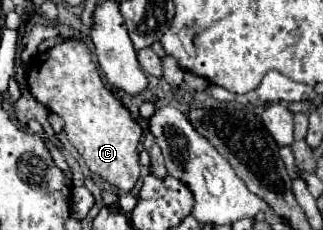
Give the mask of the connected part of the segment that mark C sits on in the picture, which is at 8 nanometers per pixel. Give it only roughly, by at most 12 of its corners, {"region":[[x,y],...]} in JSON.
{"region":[[90,49],[46,51],[30,93],[64,119],[86,167],[128,193],[142,127]]}

